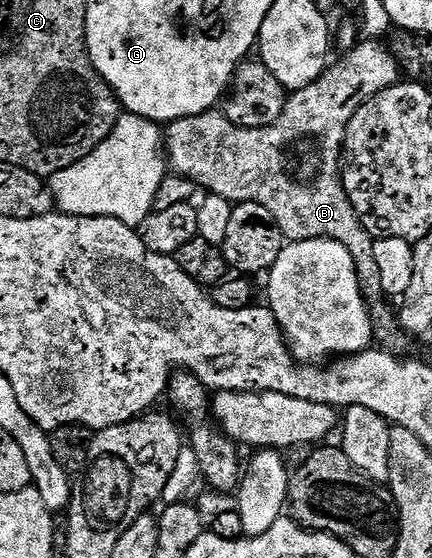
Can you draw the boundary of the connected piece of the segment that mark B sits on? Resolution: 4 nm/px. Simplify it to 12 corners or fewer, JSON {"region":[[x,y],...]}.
{"region":[[362,39],[271,126],[168,121],[168,167],[267,206],[286,241],[347,246],[376,343],[404,346],[341,181],[351,118],[398,83]]}

